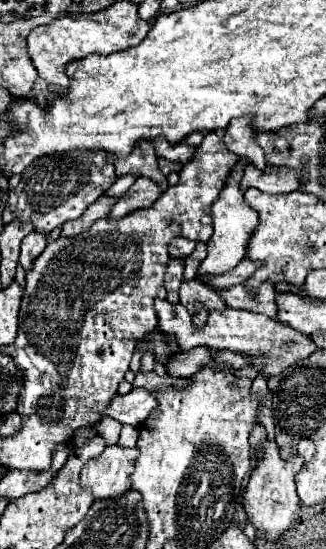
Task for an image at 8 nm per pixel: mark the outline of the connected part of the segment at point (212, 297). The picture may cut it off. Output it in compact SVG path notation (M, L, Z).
M188 280L188 282L182 282L180 286L180 302L188 308L190 314L196 312L196 302L204 304L208 310L226 310L226 304L224 300L206 284L202 282L196 282L196 280Z

